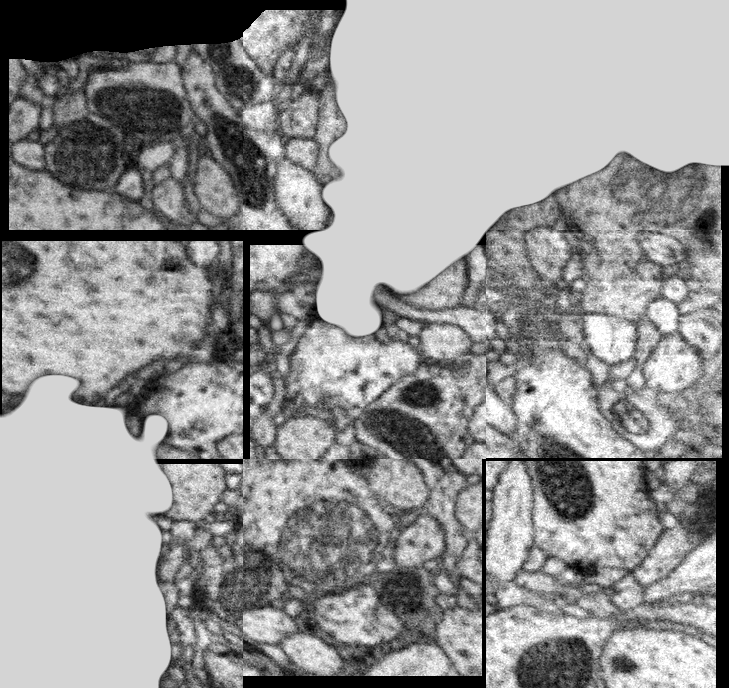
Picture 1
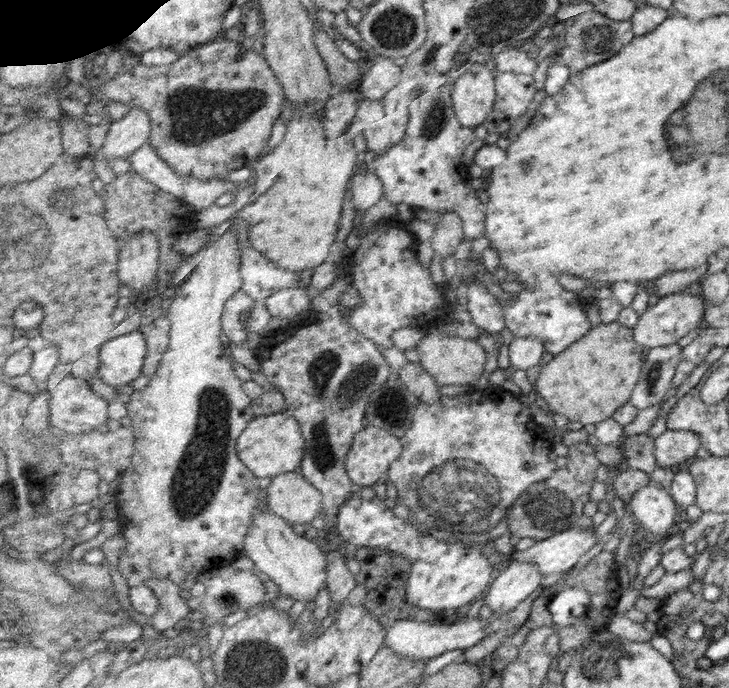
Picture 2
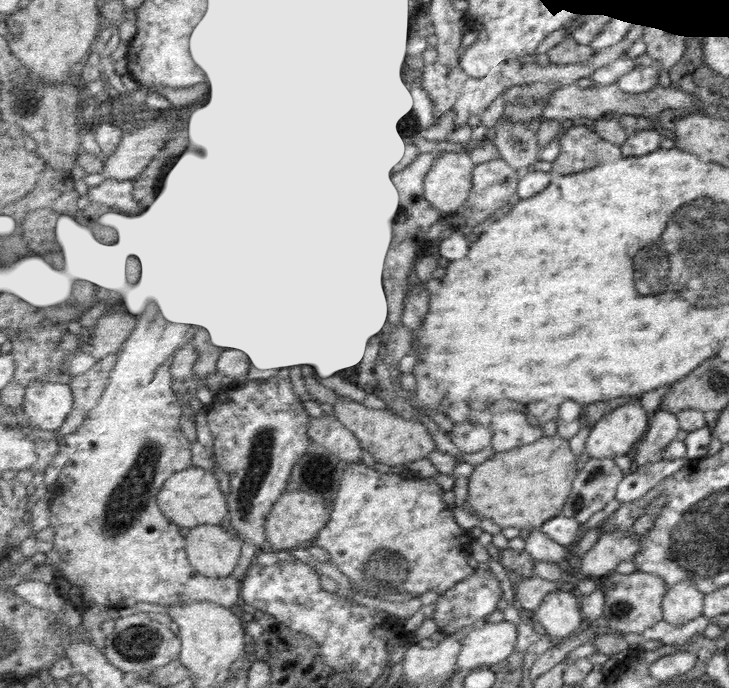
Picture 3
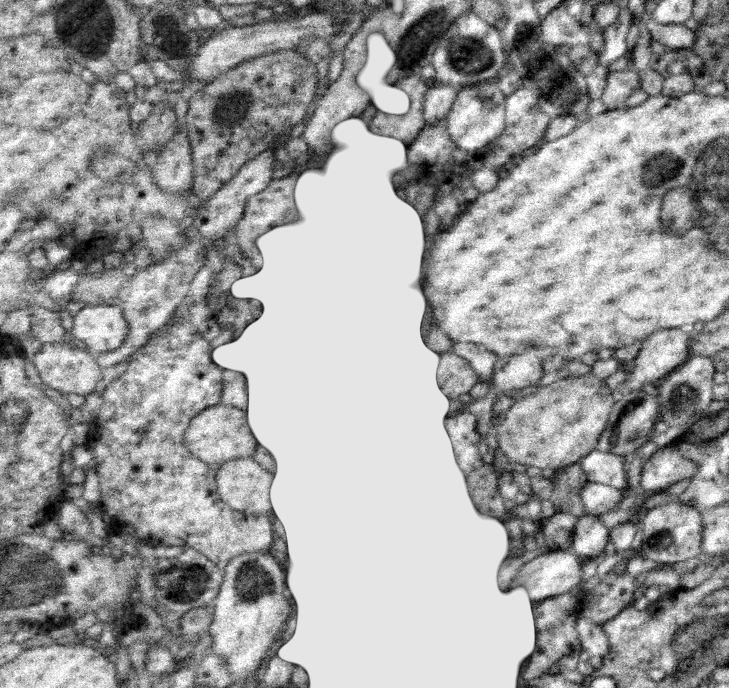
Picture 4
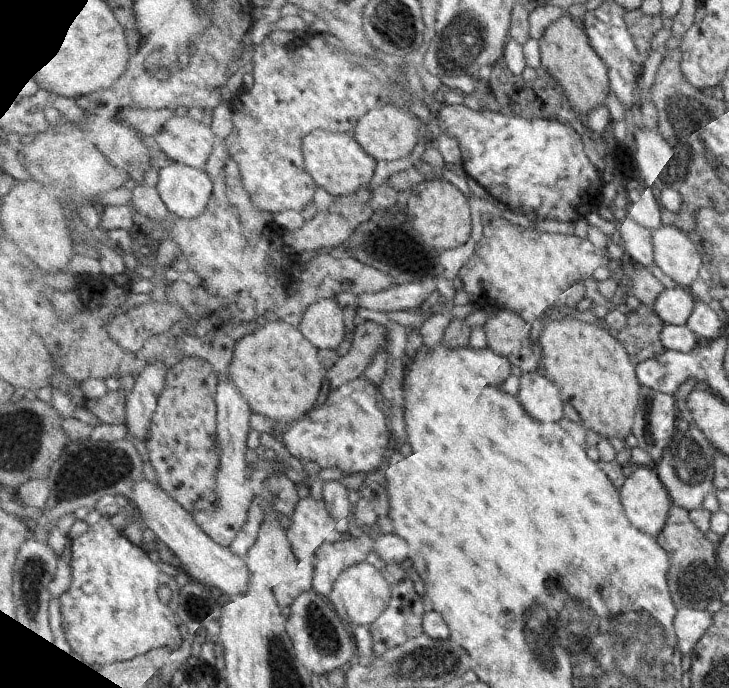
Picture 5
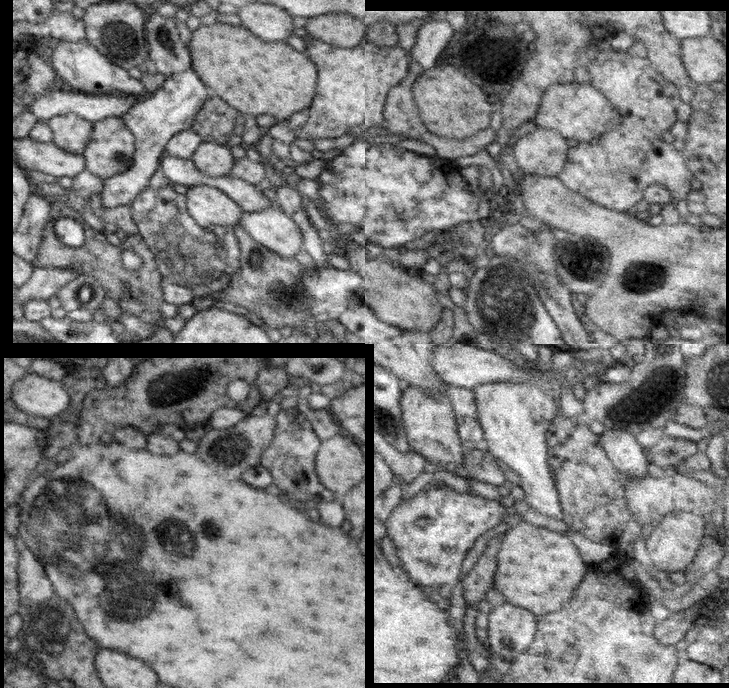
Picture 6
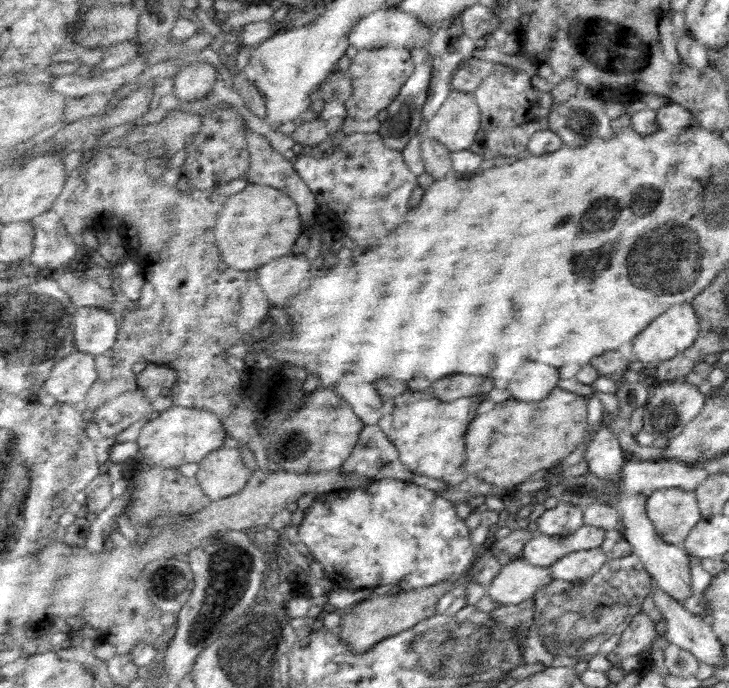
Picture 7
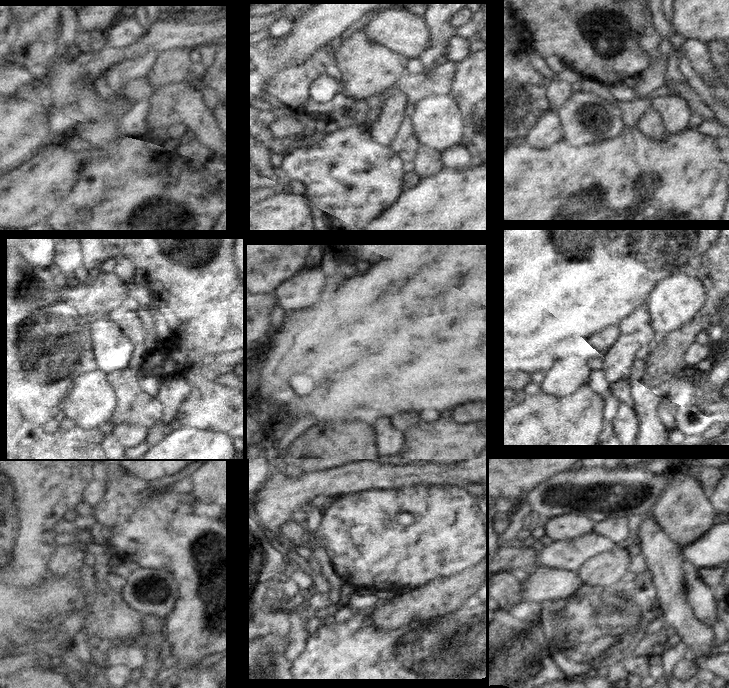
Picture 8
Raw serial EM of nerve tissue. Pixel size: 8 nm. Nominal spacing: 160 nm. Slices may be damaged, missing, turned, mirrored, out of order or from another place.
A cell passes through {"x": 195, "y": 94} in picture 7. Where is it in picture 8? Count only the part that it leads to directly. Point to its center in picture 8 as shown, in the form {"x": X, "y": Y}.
{"x": 173, "y": 67}

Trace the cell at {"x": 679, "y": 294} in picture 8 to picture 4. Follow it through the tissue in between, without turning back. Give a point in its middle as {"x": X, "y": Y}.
{"x": 665, "y": 351}

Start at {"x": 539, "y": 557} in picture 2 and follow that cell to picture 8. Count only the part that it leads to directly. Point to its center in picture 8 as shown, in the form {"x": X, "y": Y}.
{"x": 606, "y": 569}

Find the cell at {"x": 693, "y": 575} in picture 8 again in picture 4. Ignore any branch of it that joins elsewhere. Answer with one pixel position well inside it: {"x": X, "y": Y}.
{"x": 605, "y": 467}

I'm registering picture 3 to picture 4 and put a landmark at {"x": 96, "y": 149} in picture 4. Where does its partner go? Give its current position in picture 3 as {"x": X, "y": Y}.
{"x": 39, "y": 227}

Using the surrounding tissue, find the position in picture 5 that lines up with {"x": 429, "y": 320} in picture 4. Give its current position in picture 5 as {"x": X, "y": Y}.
{"x": 460, "y": 375}

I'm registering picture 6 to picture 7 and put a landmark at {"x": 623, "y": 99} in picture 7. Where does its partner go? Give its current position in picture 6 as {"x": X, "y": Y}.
{"x": 183, "y": 435}

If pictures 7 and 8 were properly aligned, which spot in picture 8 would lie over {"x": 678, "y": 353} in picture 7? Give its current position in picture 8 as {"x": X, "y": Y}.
{"x": 681, "y": 332}

